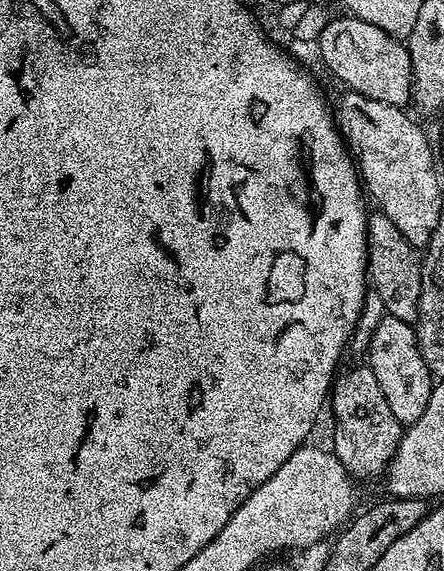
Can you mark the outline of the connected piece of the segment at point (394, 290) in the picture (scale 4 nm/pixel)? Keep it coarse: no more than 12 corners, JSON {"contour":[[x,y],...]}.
{"contour":[[382,212],[367,220],[367,272],[386,313],[414,323],[421,258]]}

